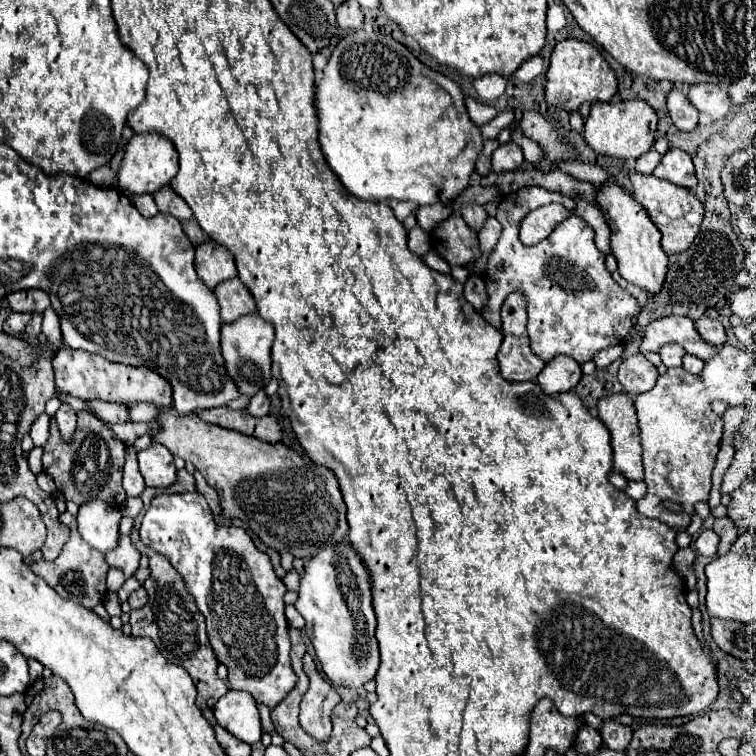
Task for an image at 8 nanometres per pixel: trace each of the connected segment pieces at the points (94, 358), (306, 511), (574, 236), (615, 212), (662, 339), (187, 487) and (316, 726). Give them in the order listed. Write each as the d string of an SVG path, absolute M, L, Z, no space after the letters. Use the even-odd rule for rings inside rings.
M62 346L52 360L56 374L56 390L70 394L80 400L102 400L122 406L132 406L138 402L150 402L158 408L168 408L172 404L172 386L148 368L134 368L126 364L116 364L100 354L90 354L84 350L72 350Z
M160 410L158 422L164 426L164 430L162 432L150 430L154 442L164 444L174 456L180 456L182 460L190 460L196 466L196 470L202 472L206 482L212 488L216 488L226 516L234 516L246 522L250 530L266 546L274 548L276 552L282 552L282 550L290 552L294 558L310 560L318 550L344 540L348 532L346 506L344 506L338 482L328 472L328 468L316 466L308 456L300 456L296 450L284 446L282 442L268 444L234 430L218 428L200 420L196 414L178 416L172 410Z
M540 186L508 192L496 208L502 234L488 260L488 272L484 274L490 302L482 316L500 330L500 306L506 296L512 292L528 296L528 318L532 318L532 322L528 322L526 330L534 354L544 362L550 362L558 354L566 354L582 364L608 346L624 344L640 312L638 302L612 280L612 274L604 264L604 254L600 254L594 244L594 230L576 216L574 210L576 204L572 198ZM550 202L562 204L570 216L562 220L546 240L534 246L524 246L518 238L522 218L526 218L526 214L534 208ZM552 260L556 264L550 266Z
M606 184L604 188L600 188L598 206L612 228L612 254L618 262L620 276L646 290L646 294L650 296L658 294L668 272L668 256L660 246L660 230L652 224L652 220L648 220L646 210L620 184Z
M666 316L666 318L650 322L646 326L646 334L644 334L638 350L640 350L640 354L658 352L668 342L680 344L688 354L698 356L700 360L712 358L712 354L716 354L716 350L718 350L714 346L708 346L708 342L704 342L696 334L694 322L684 316Z
M184 468L178 470L178 480L168 488L168 490L176 490L176 492L194 492L194 476L188 474Z
M304 654L304 672L310 678L310 688L300 702L300 724L316 740L328 740L332 732L332 710L342 702L336 688L320 676L310 654Z

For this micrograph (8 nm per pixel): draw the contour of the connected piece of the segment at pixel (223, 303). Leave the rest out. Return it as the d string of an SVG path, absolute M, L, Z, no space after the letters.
M230 278L226 282L220 282L214 288L214 296L218 298L218 304L220 304L222 322L226 324L256 310L254 298L248 292L248 288L240 282L240 278Z

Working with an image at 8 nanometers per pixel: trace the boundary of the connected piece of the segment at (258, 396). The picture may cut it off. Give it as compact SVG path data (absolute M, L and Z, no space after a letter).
M262 390L262 392L256 392L256 394L250 398L250 402L248 402L248 406L246 406L246 412L252 414L252 416L256 416L256 418L262 418L262 416L268 414L268 408L270 408L270 400L268 400L266 392Z

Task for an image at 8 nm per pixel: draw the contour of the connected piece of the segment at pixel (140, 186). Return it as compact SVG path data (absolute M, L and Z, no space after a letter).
M156 132L134 134L124 146L124 158L122 158L120 172L118 172L118 186L120 190L132 196L142 194L142 192L154 194L158 188L170 184L172 176L176 176L176 170L178 170L178 152L168 138Z

